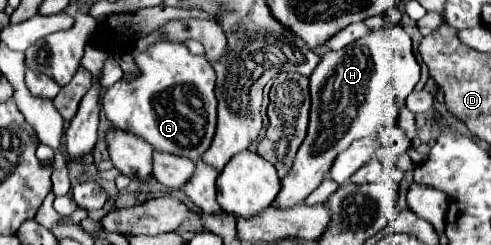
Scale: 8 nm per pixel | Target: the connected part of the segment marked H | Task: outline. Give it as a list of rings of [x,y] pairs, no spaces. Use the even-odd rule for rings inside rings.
[[[385,22],[383,28],[371,30],[349,46],[323,54],[311,74],[309,132],[295,156],[291,172],[283,178],[283,192],[279,192],[279,200],[273,206],[291,208],[301,204],[325,180],[335,158],[347,150],[353,140],[371,136],[387,120],[397,124],[399,112],[405,108],[405,100],[419,78],[421,68],[413,56],[411,38],[399,24]]]

